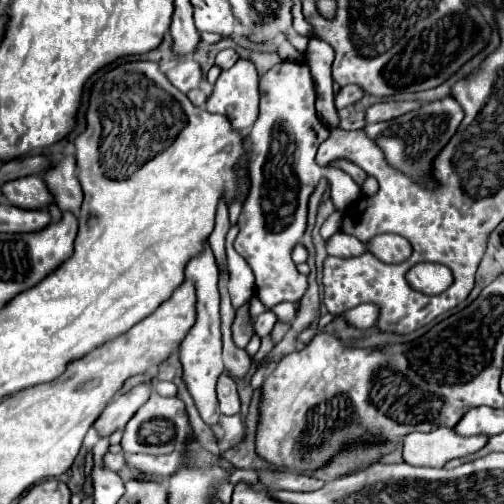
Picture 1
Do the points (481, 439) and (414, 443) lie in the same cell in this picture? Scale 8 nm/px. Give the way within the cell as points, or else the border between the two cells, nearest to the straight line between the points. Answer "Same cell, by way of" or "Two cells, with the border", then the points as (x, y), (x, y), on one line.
Same cell, by way of (448, 442)

